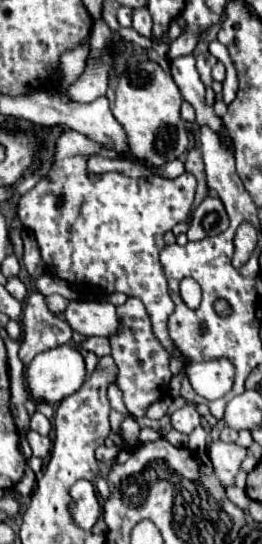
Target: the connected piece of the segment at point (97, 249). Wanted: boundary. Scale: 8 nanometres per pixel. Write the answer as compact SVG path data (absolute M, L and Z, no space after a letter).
M68 129L66 133L62 133L56 141L56 163L52 167L52 171L42 177L34 189L30 189L28 193L24 193L20 197L18 203L18 217L22 221L22 225L26 229L32 229L40 251L42 251L42 259L46 263L46 273L56 275L60 279L64 279L66 283L70 283L76 291L92 291L92 293L102 293L102 295L110 295L114 291L120 291L128 297L138 297L152 321L152 331L158 337L158 341L162 343L162 347L168 351L170 357L178 357L182 359L184 367L178 375L172 375L170 379L170 395L176 399L180 397L180 383L182 377L188 377L194 391L198 395L202 395L204 399L220 399L224 397L230 389L232 389L232 381L234 381L234 365L228 359L214 359L214 361L206 361L206 363L190 363L190 359L186 359L176 343L170 339L168 335L168 317L174 311L174 303L168 295L168 285L166 285L166 275L162 271L160 265L160 251L164 247L164 233L170 231L176 223L184 221L190 213L192 201L194 201L194 193L196 193L196 179L190 173L184 173L176 179L166 179L160 175L148 175L148 177L138 177L138 179L130 179L126 175L120 173L104 173L104 175L92 175L86 171L86 159L94 153L100 153L104 157L116 157L116 153L108 147L102 147L98 143L94 143L92 139L88 139L82 133L76 133L72 129Z

